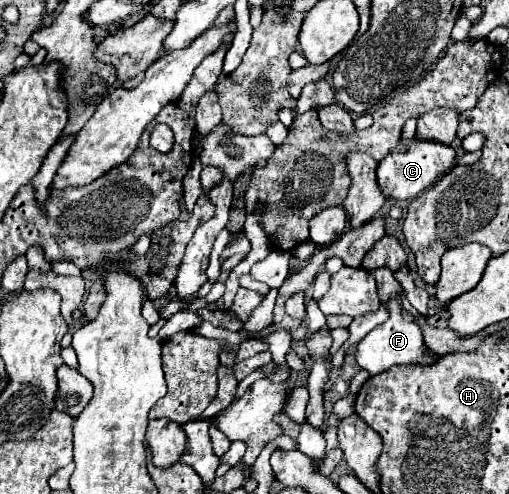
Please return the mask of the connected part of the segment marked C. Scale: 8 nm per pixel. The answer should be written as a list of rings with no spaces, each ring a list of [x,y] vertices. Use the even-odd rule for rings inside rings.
[[[413,141],[407,151],[401,149],[401,145],[399,145],[385,159],[379,161],[377,183],[387,197],[411,201],[411,199],[419,197],[423,191],[427,191],[427,187],[433,187],[447,171],[451,171],[451,167],[455,167],[455,161],[457,161],[457,155],[455,155],[453,147],[449,147],[449,145]]]

